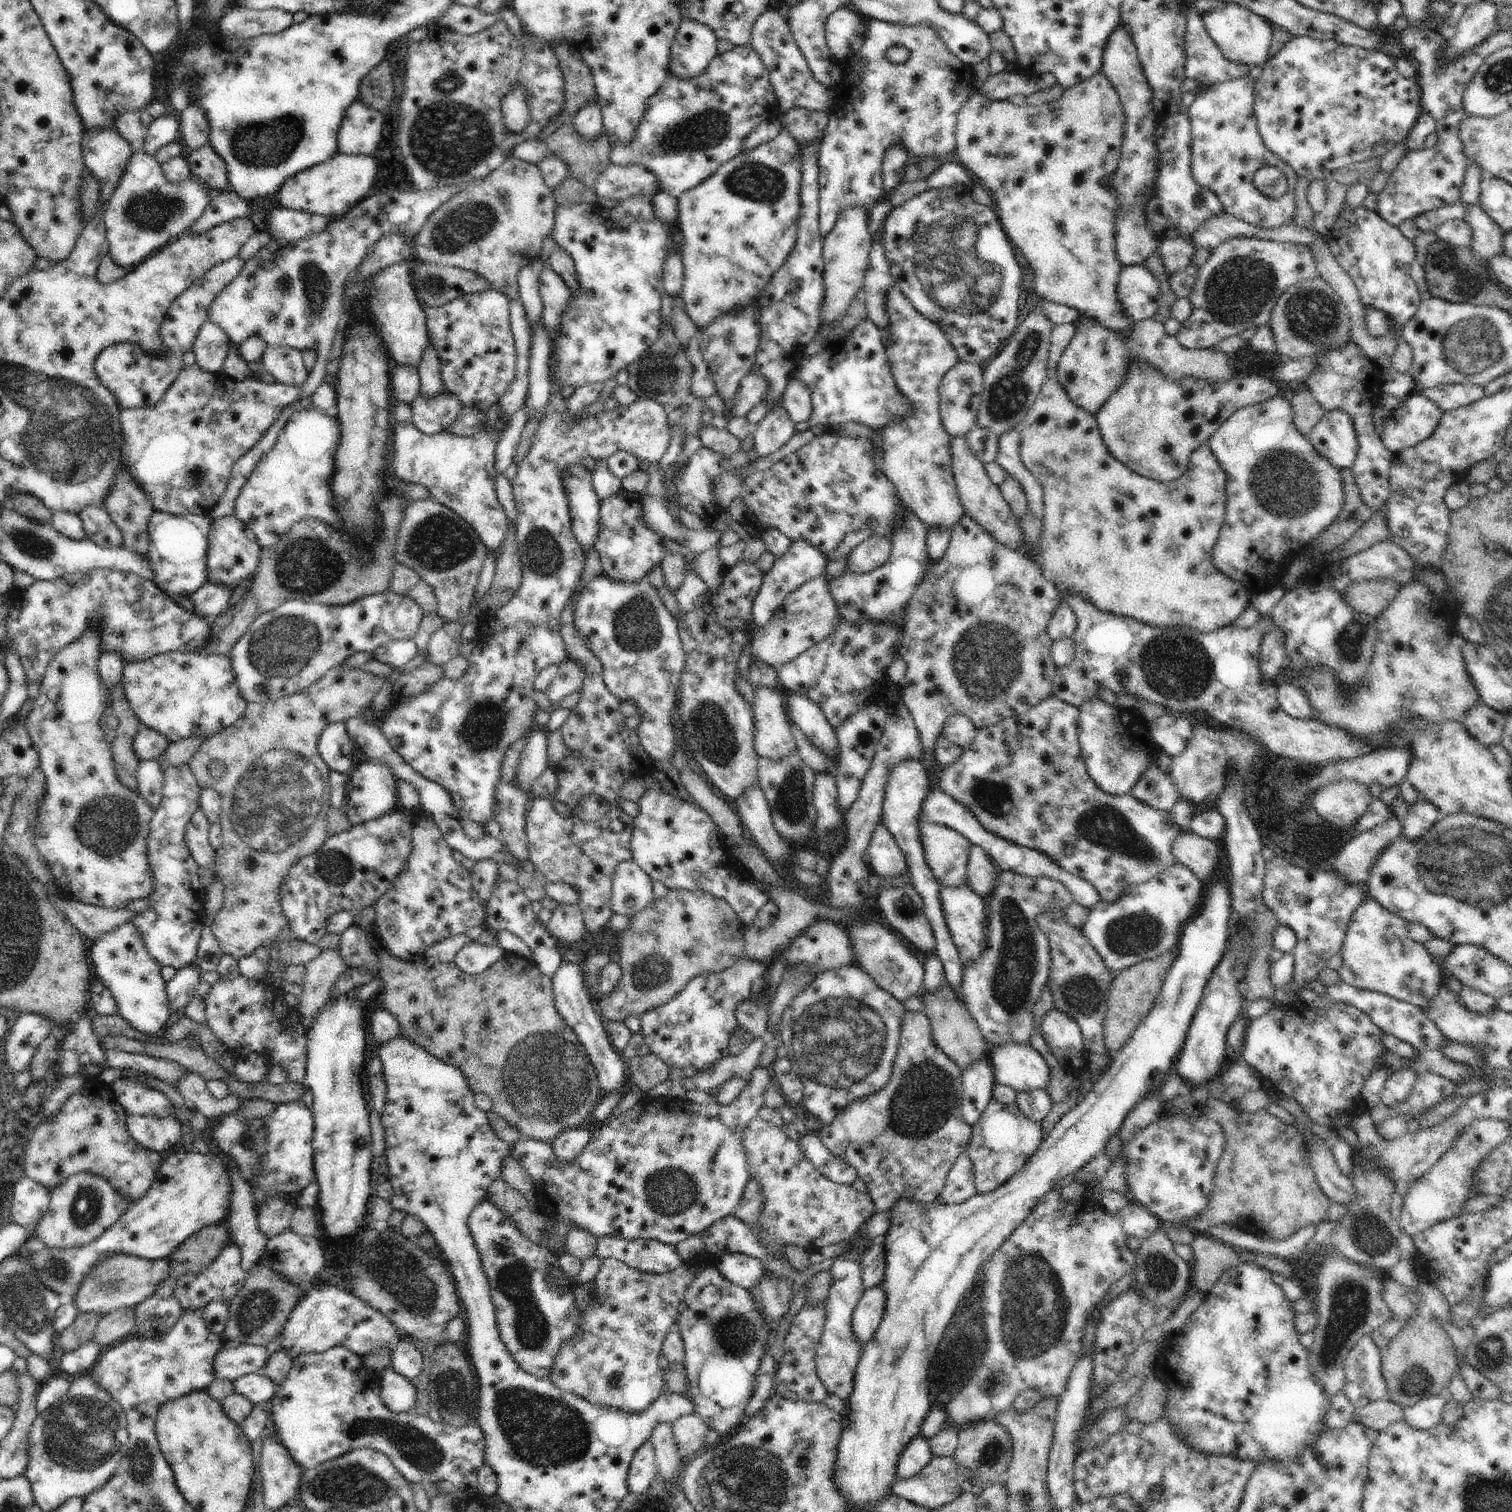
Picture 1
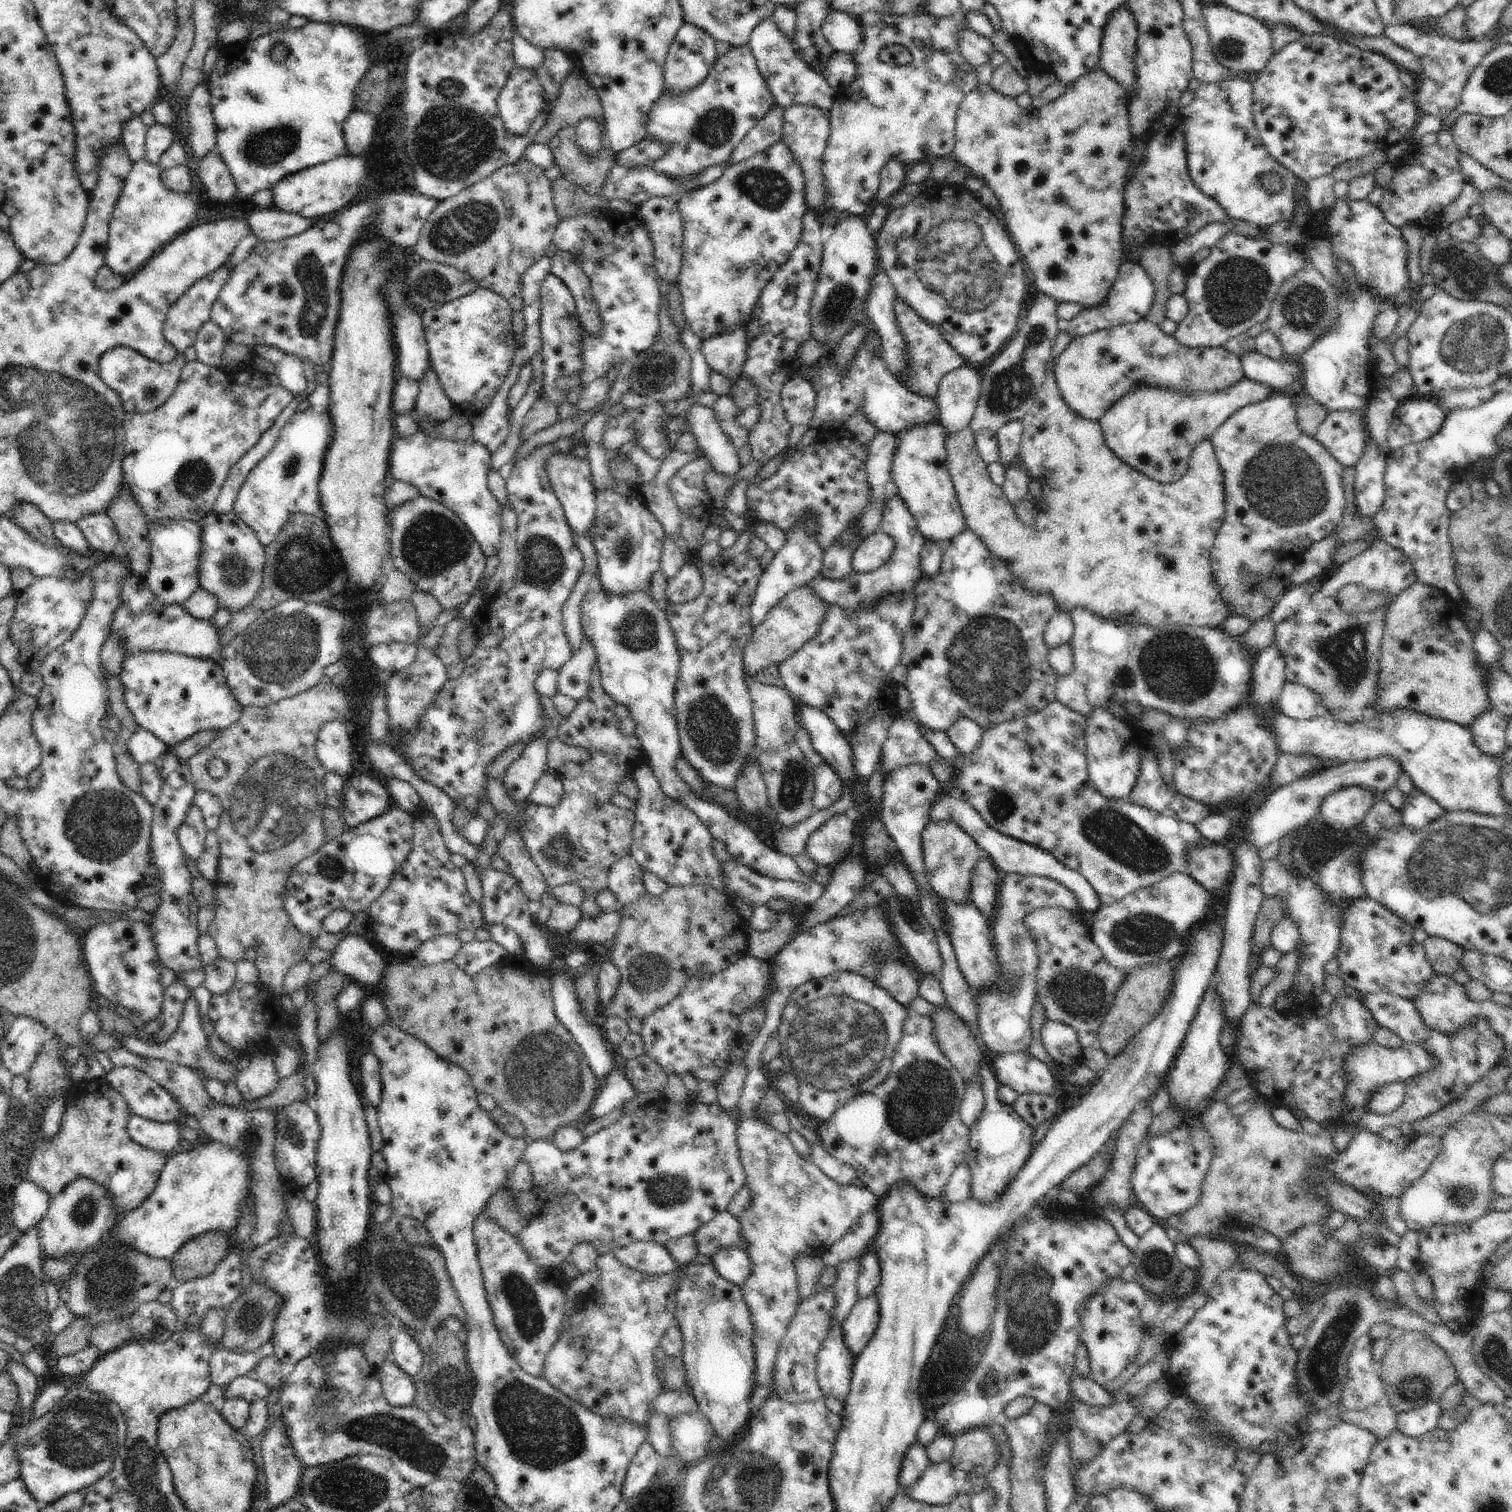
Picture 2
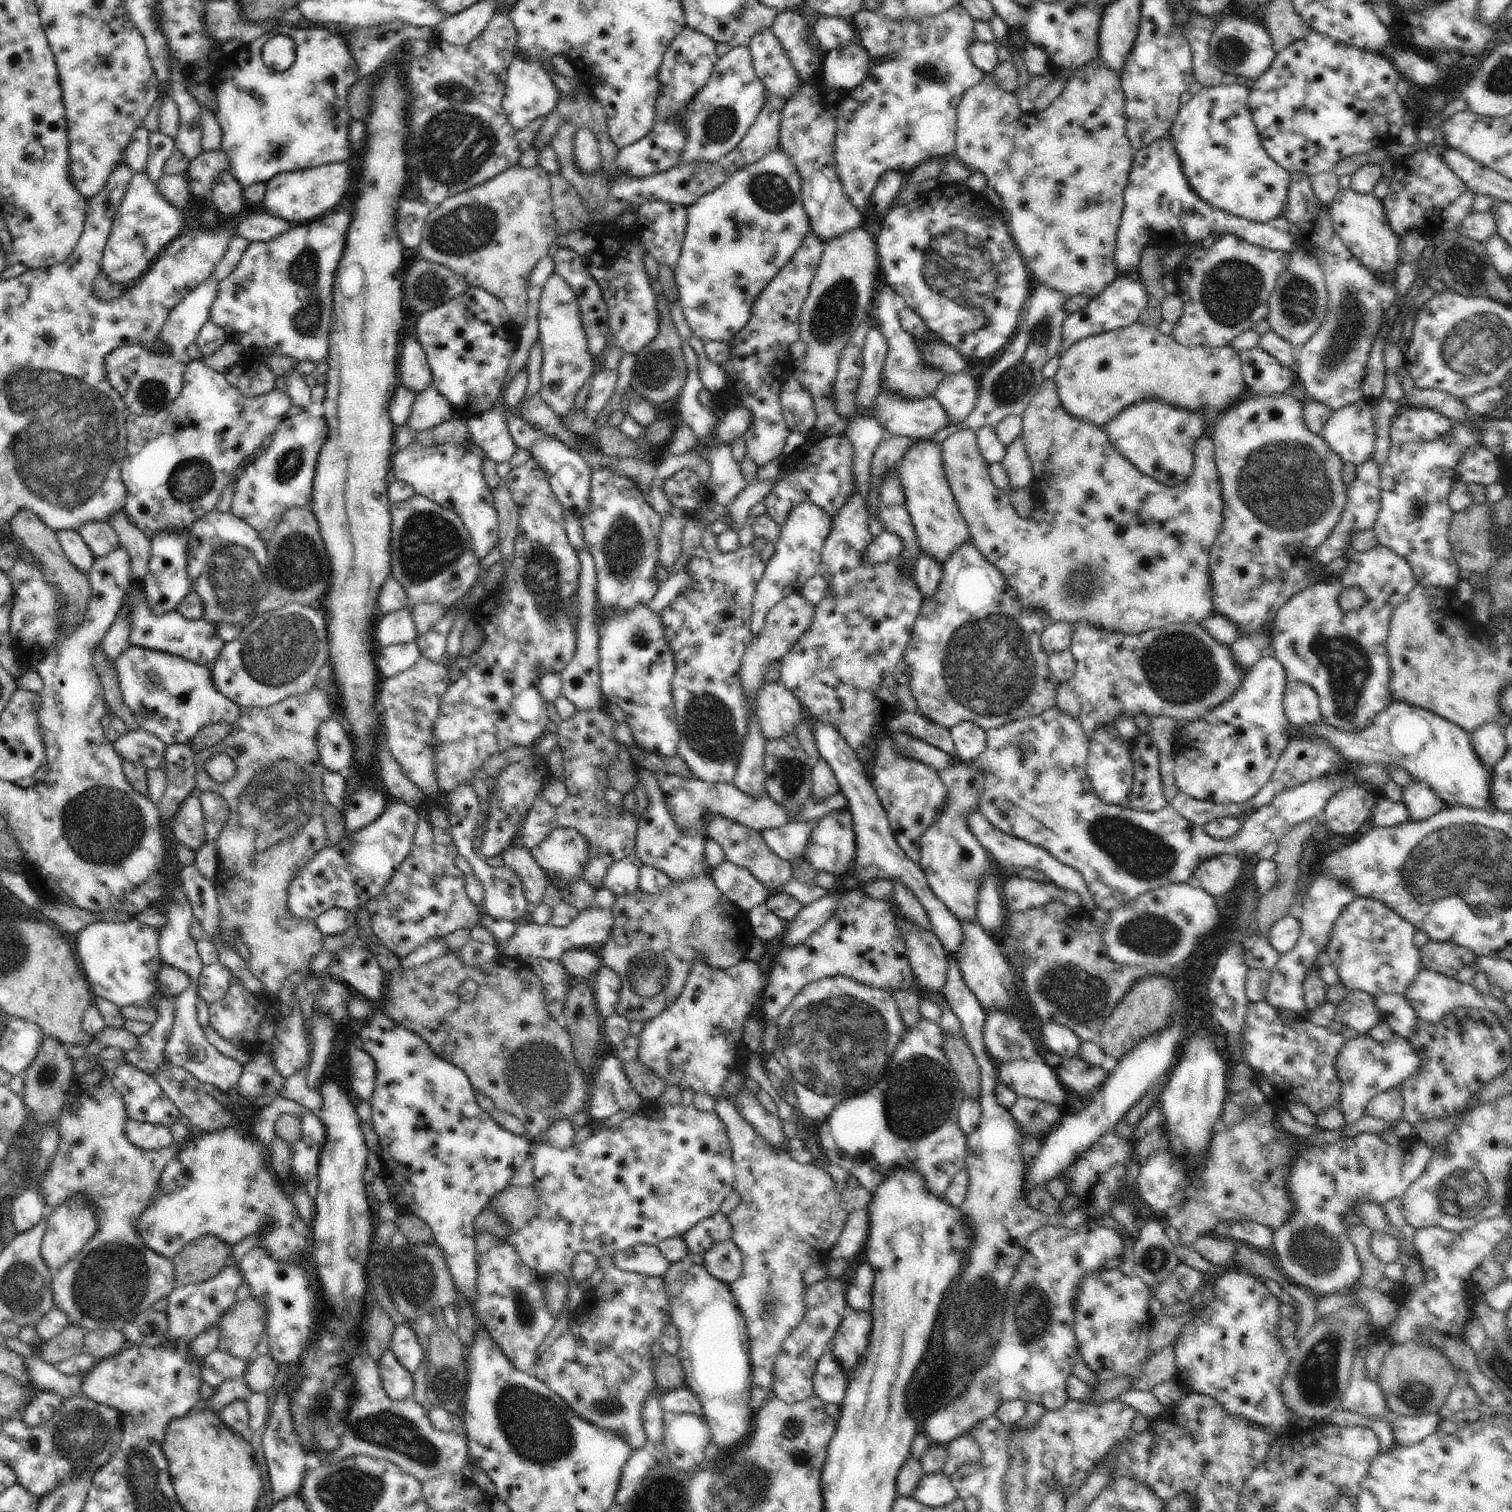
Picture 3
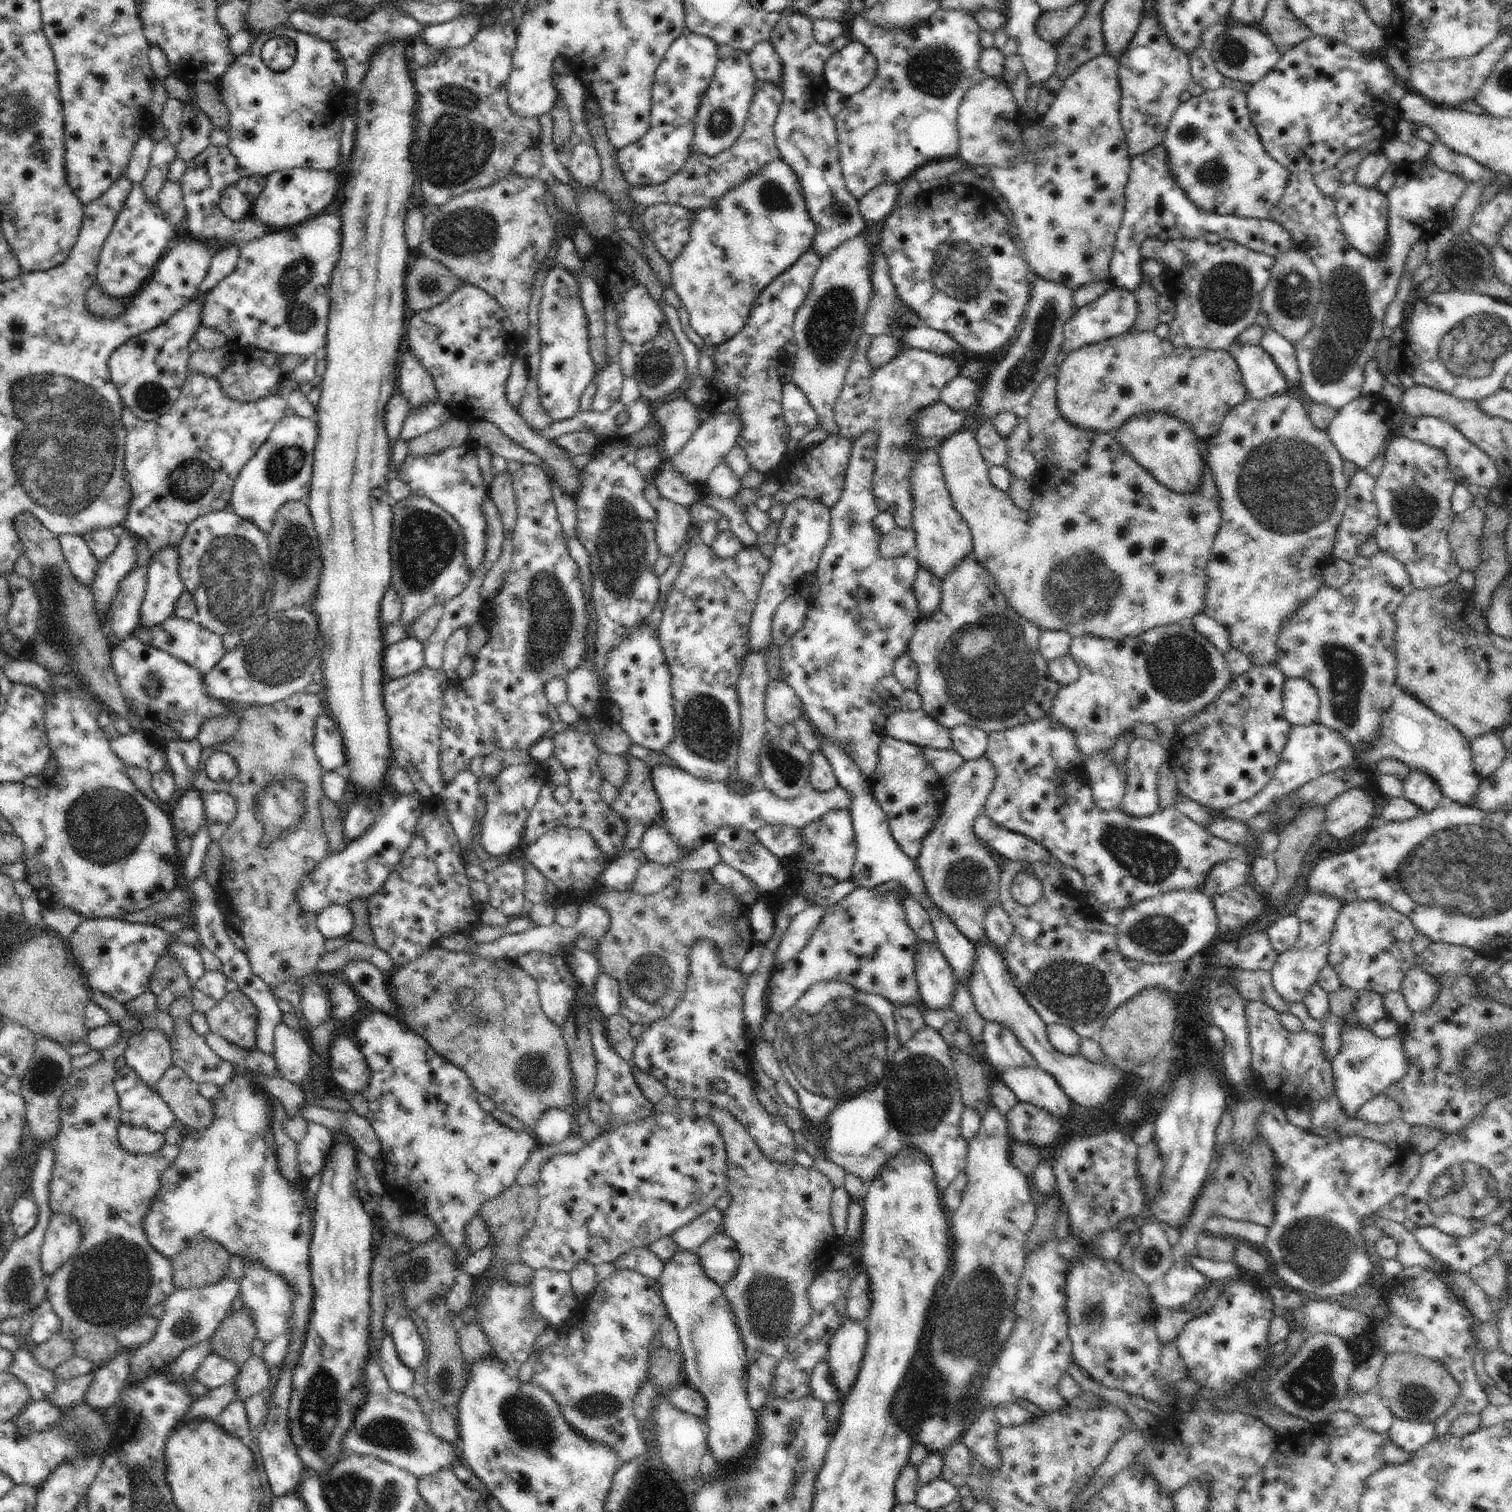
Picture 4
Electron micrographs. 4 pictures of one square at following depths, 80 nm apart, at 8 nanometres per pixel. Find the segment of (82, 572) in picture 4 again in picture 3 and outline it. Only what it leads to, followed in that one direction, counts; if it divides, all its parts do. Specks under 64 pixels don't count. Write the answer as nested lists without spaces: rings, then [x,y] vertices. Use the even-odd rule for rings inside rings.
[[[70,529],[58,531],[56,534],[67,559],[87,576],[96,559],[87,542],[80,536],[79,532]]]

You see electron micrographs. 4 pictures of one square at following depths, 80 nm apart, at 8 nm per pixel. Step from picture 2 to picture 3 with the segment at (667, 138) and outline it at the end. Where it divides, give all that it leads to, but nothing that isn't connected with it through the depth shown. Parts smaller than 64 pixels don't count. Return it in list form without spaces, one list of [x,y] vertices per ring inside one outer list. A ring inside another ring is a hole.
[[[732,47],[714,65],[708,82],[697,92],[682,116],[687,143],[680,155],[682,163],[714,162],[726,156],[744,138],[764,104],[764,83],[756,76],[749,47]]]

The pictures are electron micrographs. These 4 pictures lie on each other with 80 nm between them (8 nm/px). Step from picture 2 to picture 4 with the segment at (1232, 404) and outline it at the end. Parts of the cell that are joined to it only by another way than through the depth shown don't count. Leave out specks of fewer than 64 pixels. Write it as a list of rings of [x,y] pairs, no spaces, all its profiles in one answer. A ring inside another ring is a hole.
[[[1147,412],[1126,421],[1114,438],[1124,452],[1172,492],[1187,495],[1201,487],[1206,462],[1199,449],[1200,439],[1189,424],[1164,413]]]

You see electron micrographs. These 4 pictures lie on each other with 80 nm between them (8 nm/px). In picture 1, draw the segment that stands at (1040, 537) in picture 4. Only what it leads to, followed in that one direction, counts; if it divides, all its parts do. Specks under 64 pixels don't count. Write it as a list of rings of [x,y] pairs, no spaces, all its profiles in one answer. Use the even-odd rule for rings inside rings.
[[[1063,323],[1062,325],[1053,326],[1052,333],[1050,334],[1046,382],[1044,382],[1034,405],[1030,408],[1030,411],[1026,414],[1024,421],[1020,425],[1021,459],[1024,466],[1037,477],[1037,480],[1043,487],[1044,516],[1041,520],[1042,534],[1040,534],[1040,542],[1036,544],[1036,556],[1034,556],[1033,560],[1042,568],[1042,573],[1054,572],[1054,578],[1052,578],[1051,582],[1054,582],[1054,586],[1058,588],[1058,592],[1072,592],[1072,596],[1076,596],[1076,594],[1086,596],[1102,612],[1130,616],[1130,618],[1136,618],[1136,620],[1150,624],[1151,626],[1188,627],[1202,633],[1210,633],[1214,630],[1220,630],[1220,628],[1226,628],[1226,626],[1232,627],[1234,620],[1251,606],[1251,594],[1248,593],[1248,590],[1244,586],[1240,586],[1240,582],[1234,582],[1232,578],[1228,578],[1226,574],[1222,574],[1216,568],[1216,564],[1212,564],[1212,552],[1214,552],[1214,546],[1216,545],[1221,527],[1225,522],[1225,505],[1227,500],[1225,490],[1227,476],[1220,467],[1217,456],[1214,456],[1207,443],[1202,444],[1191,455],[1187,472],[1177,480],[1168,483],[1140,476],[1140,474],[1136,474],[1128,466],[1116,460],[1103,442],[1095,416],[1088,414],[1084,408],[1076,406],[1070,400],[1070,396],[1064,390],[1064,386],[1060,384],[1060,380],[1058,380],[1058,362],[1066,351],[1070,340],[1072,340],[1074,332],[1074,323]],[[968,436],[952,437],[950,453],[952,454],[952,473],[954,474],[954,481],[957,483],[958,495],[962,502],[964,513],[968,514],[972,520],[980,522],[980,526],[984,530],[988,530],[988,534],[994,540],[998,540],[998,544],[1008,546],[1013,551],[1020,549],[1023,553],[1022,532],[1014,524],[1012,514],[1010,514],[1003,499],[998,495],[997,489],[987,476],[985,465],[970,450]]]

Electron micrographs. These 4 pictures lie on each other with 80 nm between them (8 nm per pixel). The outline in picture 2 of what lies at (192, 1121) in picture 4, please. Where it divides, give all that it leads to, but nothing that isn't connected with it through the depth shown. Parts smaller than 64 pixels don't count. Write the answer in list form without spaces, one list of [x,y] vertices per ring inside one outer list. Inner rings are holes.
[[[109,1046],[108,1052],[105,1053],[116,1066],[139,1068],[148,1074],[150,1078],[153,1078],[162,1088],[165,1088],[187,1114],[198,1118],[201,1136],[239,1148],[251,1158],[252,1164],[249,1177],[255,1194],[257,1218],[254,1230],[250,1233],[247,1248],[254,1249],[269,1243],[276,1237],[281,1220],[288,1214],[283,1199],[283,1178],[279,1175],[275,1165],[275,1110],[267,1108],[248,1111],[231,1107],[224,1102],[215,1101],[207,1093],[206,1081],[202,1080],[194,1069],[167,1060],[148,1058],[148,1061],[146,1061],[146,1057],[124,1052],[121,1047],[113,1048]]]

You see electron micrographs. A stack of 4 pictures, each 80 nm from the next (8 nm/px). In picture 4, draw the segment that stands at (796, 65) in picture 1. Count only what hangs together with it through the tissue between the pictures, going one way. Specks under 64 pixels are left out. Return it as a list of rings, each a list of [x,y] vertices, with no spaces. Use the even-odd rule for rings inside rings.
[[[769,40],[756,43],[749,52],[749,61],[757,79],[780,86],[783,75],[782,61]]]

